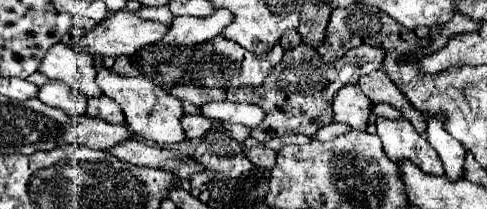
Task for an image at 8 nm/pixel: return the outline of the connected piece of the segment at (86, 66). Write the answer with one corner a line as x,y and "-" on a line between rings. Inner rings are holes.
54,44
46,52
38,70
50,80
66,82
70,88
82,92
86,98
102,96
102,90
94,82
94,58
86,56
86,52
74,52
68,44

